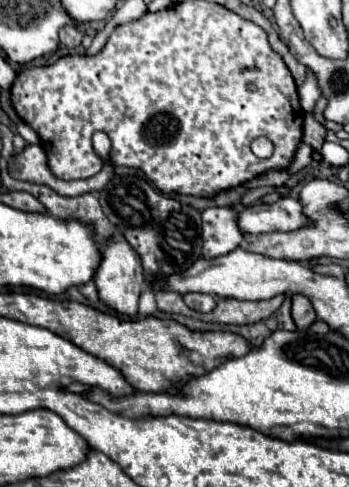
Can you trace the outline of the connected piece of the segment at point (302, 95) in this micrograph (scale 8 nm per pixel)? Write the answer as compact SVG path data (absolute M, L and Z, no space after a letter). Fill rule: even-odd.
M307 72L307 80L303 86L299 86L299 100L301 100L301 106L305 110L311 110L317 102L317 98L321 98L321 90L317 90L317 80L313 78L311 72Z

